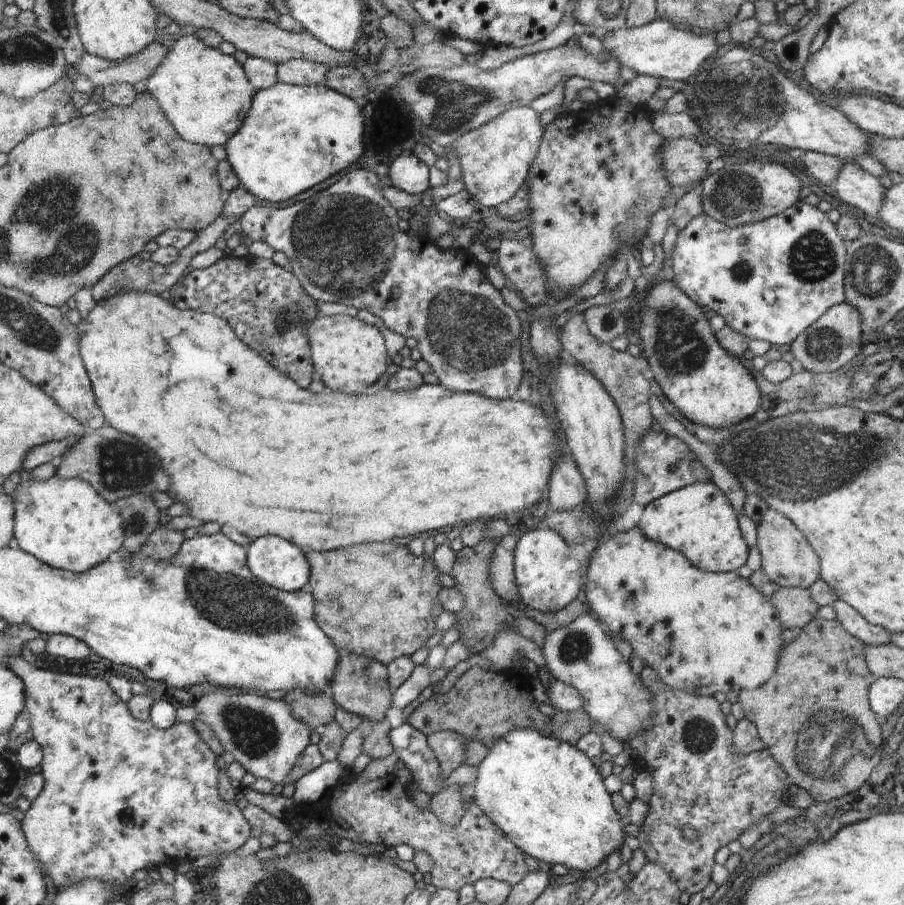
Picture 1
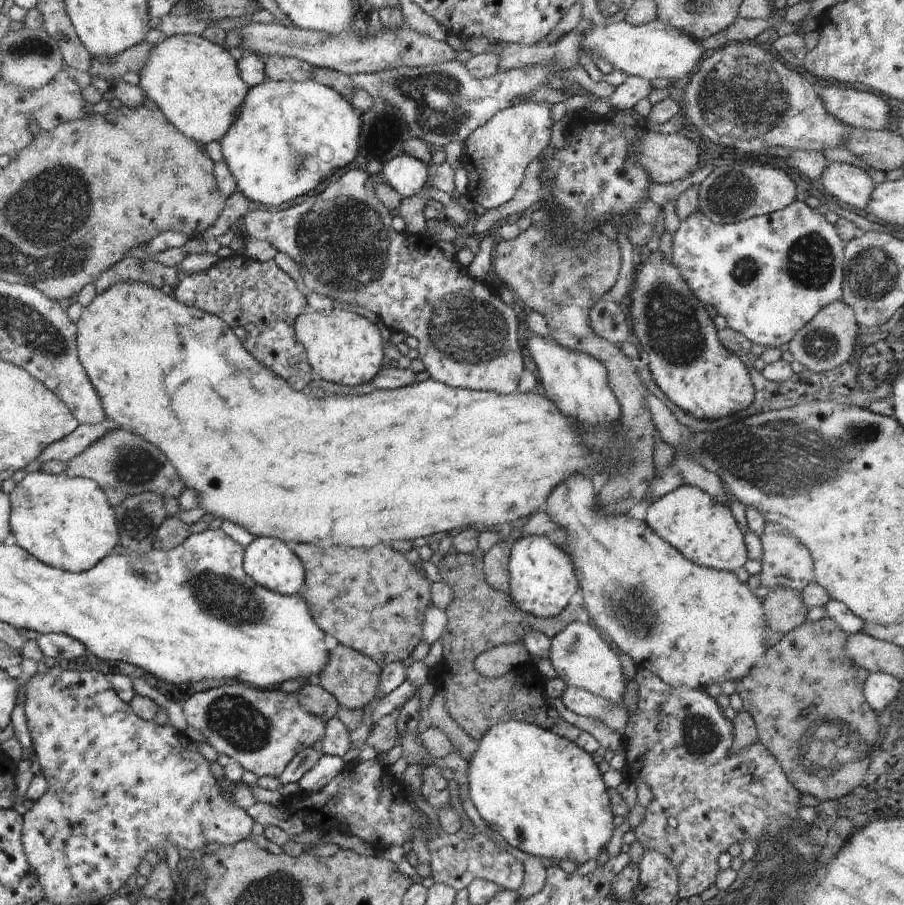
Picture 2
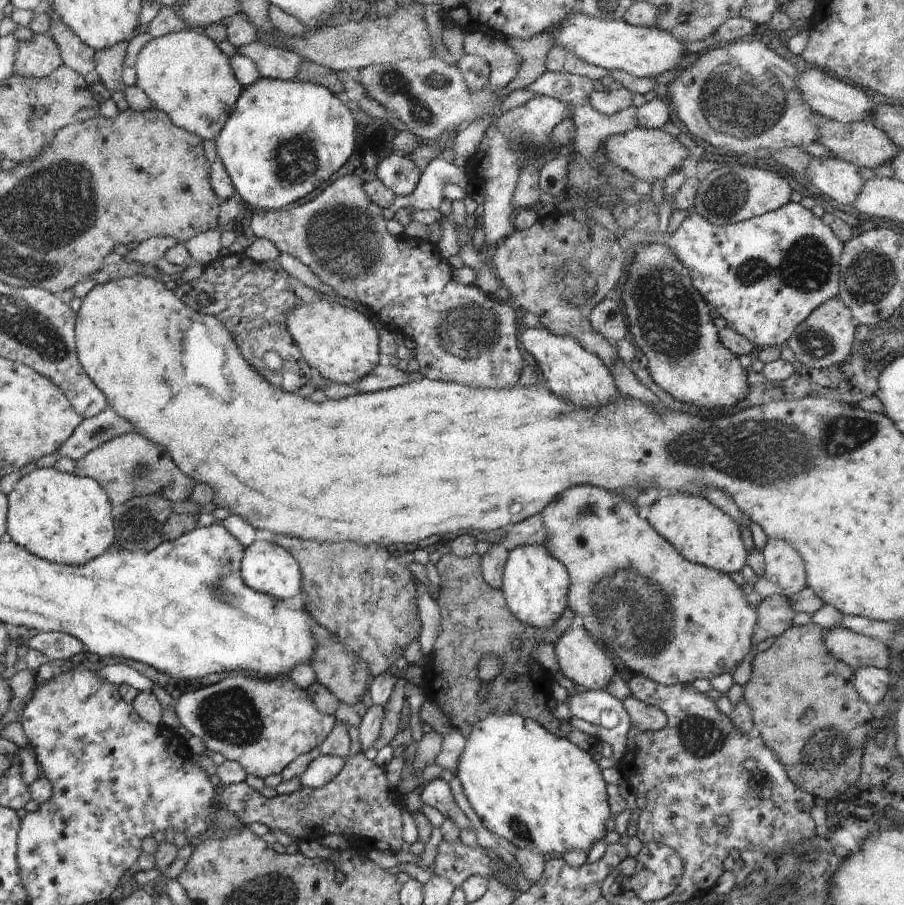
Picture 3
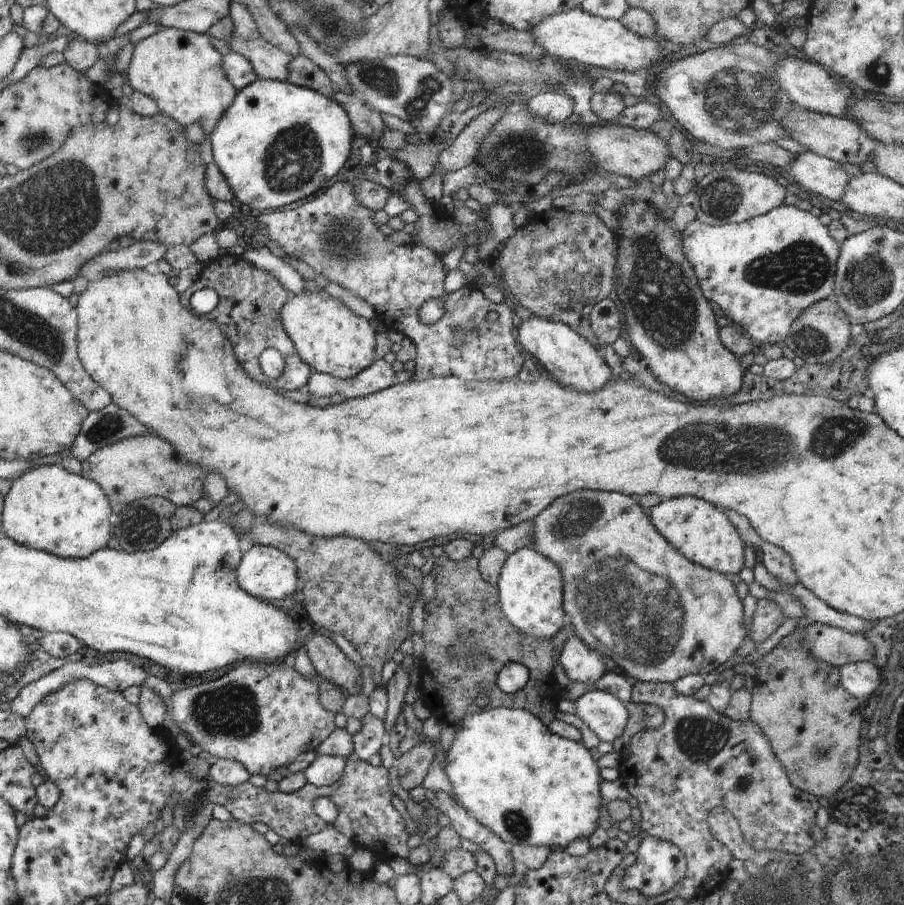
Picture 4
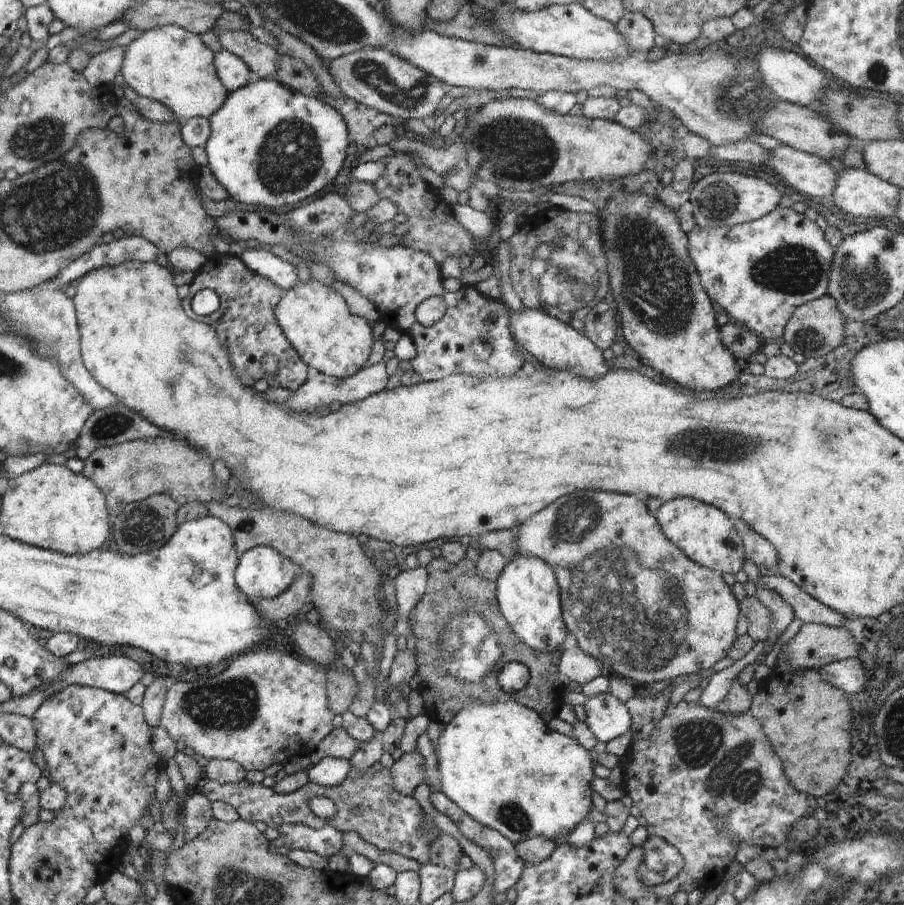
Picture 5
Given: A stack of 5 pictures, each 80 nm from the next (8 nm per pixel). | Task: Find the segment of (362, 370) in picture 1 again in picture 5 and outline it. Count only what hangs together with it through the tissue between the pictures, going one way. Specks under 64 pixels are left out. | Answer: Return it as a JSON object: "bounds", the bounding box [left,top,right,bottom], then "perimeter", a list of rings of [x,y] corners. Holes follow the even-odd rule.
{"bounds":[274,278,375,379],"perimeter":[[[312,278],[307,284],[298,281],[294,288],[283,292],[274,312],[282,332],[312,371],[343,379],[368,366],[367,360],[375,341],[372,327],[365,318],[351,314],[344,298],[331,286],[323,285]]]}

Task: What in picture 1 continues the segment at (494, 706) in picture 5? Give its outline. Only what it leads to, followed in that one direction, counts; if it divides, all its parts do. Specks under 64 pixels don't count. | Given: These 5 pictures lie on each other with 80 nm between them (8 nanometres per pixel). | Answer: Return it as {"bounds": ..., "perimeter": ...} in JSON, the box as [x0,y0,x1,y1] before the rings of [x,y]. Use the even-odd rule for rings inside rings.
{"bounds":[471,729,626,873],"perimeter":[[[516,729],[489,748],[489,753],[486,755],[486,758],[478,766],[478,779],[476,780],[476,784],[475,786],[471,786],[474,788],[472,798],[478,803],[478,806],[484,811],[484,814],[487,814],[491,818],[491,821],[500,827],[500,830],[506,835],[506,838],[510,842],[513,842],[520,850],[523,850],[532,863],[542,860],[546,864],[564,865],[570,870],[578,870],[578,872],[585,873],[586,871],[594,870],[614,850],[621,850],[626,835],[624,824],[620,820],[621,816],[616,812],[611,794],[605,787],[603,779],[602,771],[592,763],[589,756],[586,756],[586,754],[578,750],[575,746],[555,738],[542,736],[539,732],[532,729]]]}

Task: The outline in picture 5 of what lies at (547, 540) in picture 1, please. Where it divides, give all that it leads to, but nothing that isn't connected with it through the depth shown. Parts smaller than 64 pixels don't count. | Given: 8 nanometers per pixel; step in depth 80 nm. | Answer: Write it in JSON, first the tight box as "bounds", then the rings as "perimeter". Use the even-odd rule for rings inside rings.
{"bounds":[495,554,571,653],"perimeter":[[[516,554],[507,561],[495,585],[500,612],[527,647],[543,653],[565,650],[571,639],[568,638],[569,630],[563,619],[559,584],[547,562],[532,555]]]}

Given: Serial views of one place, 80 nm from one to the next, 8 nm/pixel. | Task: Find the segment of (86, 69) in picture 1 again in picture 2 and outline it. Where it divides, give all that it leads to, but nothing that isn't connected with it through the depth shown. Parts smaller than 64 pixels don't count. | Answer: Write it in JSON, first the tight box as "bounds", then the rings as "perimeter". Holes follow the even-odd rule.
{"bounds":[90,42,154,80],"perimeter":[[[150,42],[136,44],[133,48],[128,48],[125,52],[114,57],[112,62],[102,64],[100,60],[92,60],[90,75],[99,76],[101,79],[112,80],[112,78],[122,79],[126,72],[136,72],[140,75],[140,70],[144,68],[144,62],[148,60],[150,50],[154,48]]]}

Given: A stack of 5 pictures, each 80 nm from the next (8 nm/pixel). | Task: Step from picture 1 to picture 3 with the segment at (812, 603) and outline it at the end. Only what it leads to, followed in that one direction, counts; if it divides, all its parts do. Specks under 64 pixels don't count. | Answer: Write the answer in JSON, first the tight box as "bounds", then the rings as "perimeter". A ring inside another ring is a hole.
{"bounds":[752,594,796,646],"perimeter":[[[776,594],[763,598],[756,608],[756,628],[752,634],[752,644],[756,646],[768,638],[782,635],[792,627],[792,620],[796,615],[788,597]]]}

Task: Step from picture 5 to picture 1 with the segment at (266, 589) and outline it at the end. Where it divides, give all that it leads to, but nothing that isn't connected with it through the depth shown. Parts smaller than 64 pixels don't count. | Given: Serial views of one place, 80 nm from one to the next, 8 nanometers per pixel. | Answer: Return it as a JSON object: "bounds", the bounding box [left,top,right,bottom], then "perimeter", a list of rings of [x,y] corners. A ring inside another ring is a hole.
{"bounds":[246,535,311,592],"perimeter":[[[266,535],[253,539],[246,546],[247,565],[262,582],[276,587],[278,590],[296,592],[308,584],[311,568],[306,555],[298,545],[276,535]]]}

